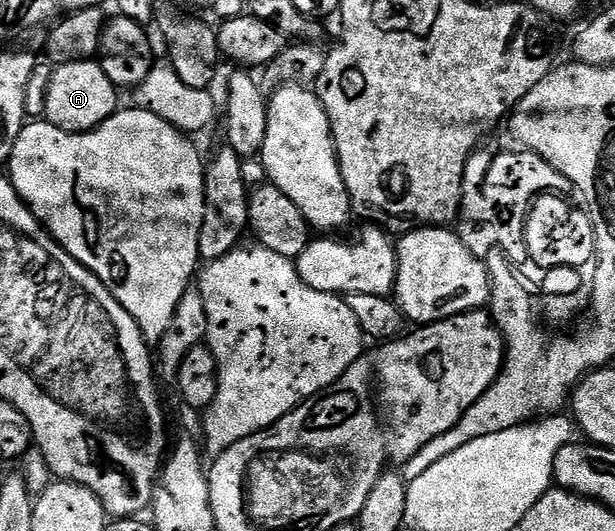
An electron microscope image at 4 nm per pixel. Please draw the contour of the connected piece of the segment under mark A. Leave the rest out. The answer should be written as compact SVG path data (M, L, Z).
M99 62L61 63L53 70L50 89L46 93L43 118L63 131L95 131L118 110L118 88L102 70Z

